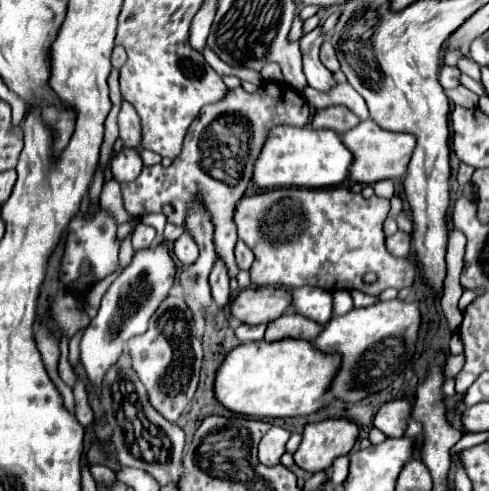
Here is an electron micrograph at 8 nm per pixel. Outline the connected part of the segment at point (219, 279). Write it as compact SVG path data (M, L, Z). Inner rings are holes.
M218 257L214 267L212 267L212 275L208 275L208 283L210 283L210 291L212 297L216 301L218 307L226 307L230 301L230 287L228 287L228 271L224 267L224 261Z

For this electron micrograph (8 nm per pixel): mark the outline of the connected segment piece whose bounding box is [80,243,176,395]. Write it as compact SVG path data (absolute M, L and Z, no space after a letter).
M156 243L144 251L136 251L130 265L120 271L120 275L104 293L98 315L90 321L80 339L80 363L96 395L100 395L100 383L108 373L108 367L112 367L112 363L116 363L116 359L122 355L126 341L148 329L148 319L166 299L170 287L174 285L174 277L176 263L168 245Z

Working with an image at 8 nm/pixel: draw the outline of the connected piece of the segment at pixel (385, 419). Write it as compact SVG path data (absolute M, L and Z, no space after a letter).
M406 399L384 403L374 417L374 427L378 427L386 437L402 437L410 419L410 407L412 403Z

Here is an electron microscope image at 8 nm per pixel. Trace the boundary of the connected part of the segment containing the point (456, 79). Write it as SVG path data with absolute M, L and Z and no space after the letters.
M444 65L440 69L440 77L438 77L440 85L444 89L452 89L452 87L458 87L460 85L460 69L458 67L450 67L450 65Z

